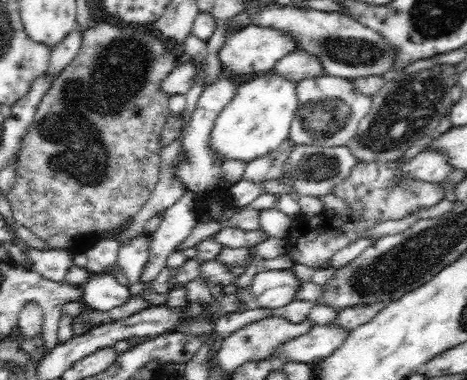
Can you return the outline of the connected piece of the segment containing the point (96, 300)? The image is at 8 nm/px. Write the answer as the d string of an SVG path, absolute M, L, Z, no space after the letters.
M108 273L90 274L79 288L81 299L92 309L99 311L110 311L130 299L128 287L118 284L116 278Z

